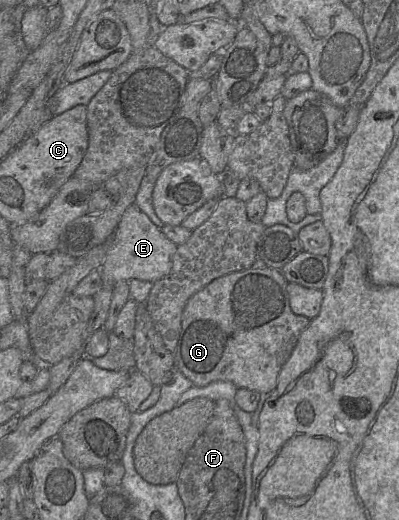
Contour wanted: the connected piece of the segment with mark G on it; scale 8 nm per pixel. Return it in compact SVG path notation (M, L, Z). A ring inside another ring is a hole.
M258 267L219 277L195 293L183 310L180 338L174 352L175 367L198 387L223 380L260 394L272 392L283 365L311 321L292 311L287 284L280 270Z

